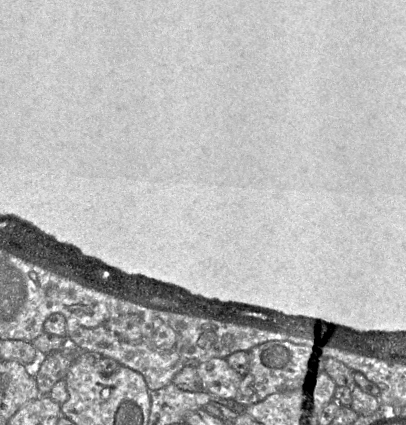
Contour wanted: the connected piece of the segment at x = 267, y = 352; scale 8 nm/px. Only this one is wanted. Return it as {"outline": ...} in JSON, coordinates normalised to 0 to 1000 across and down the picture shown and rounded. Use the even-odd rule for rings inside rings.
{"outline":[[[660,802],[611,828],[613,873],[596,889],[574,939],[601,958],[635,948],[682,922],[744,915],[813,880],[825,861],[825,842],[805,826],[709,802]]]}

